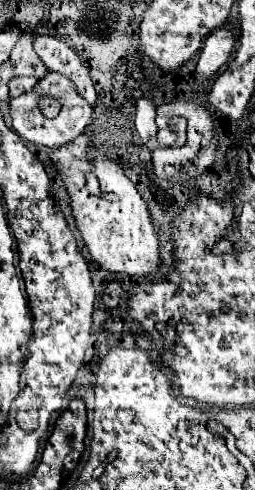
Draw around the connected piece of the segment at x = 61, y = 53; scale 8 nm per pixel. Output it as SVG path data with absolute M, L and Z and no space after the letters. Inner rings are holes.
M33 35L33 39L37 39L33 43L35 53L47 65L47 69L70 79L75 84L75 89L78 89L86 101L95 103L95 99L97 99L95 86L87 75L87 69L81 65L79 55L65 41L57 39L57 37Z

